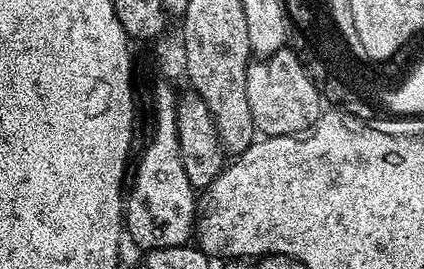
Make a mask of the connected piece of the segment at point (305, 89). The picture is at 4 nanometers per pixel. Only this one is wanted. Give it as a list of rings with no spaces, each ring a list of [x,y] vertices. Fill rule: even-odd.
[[[277,54],[269,62],[252,61],[245,76],[245,96],[249,100],[249,112],[253,116],[256,131],[263,136],[302,136],[319,120],[315,91],[308,85],[291,54]]]

